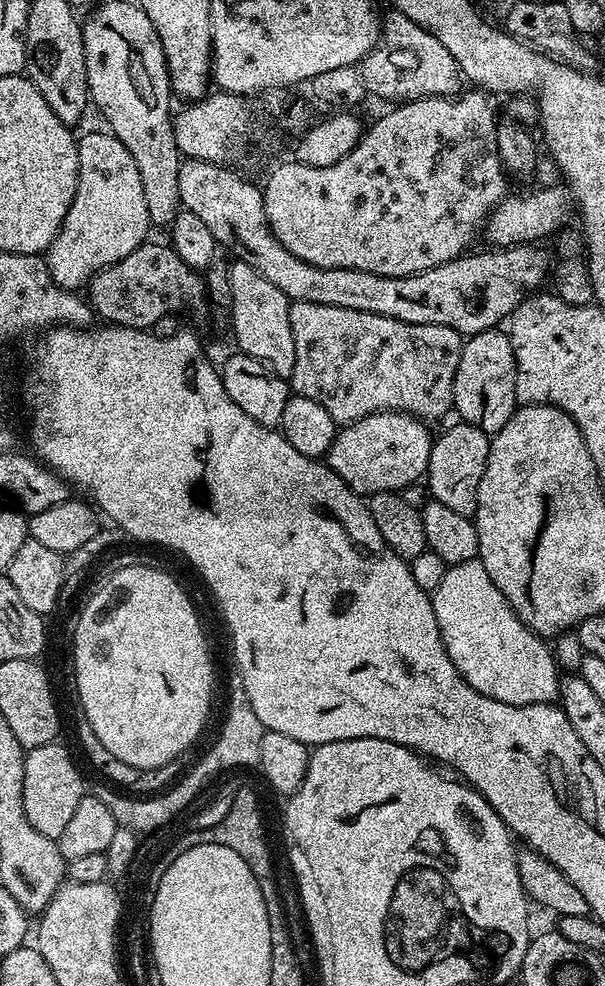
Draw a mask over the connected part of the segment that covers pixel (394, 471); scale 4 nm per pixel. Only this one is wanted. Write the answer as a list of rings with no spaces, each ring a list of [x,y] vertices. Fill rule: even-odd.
[[[375,412],[337,431],[326,463],[365,498],[375,492],[400,492],[425,479],[434,439],[428,428],[425,421],[408,412]]]

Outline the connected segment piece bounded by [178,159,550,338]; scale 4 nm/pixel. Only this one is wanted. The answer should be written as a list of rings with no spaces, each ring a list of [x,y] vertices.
[[[185,159],[180,165],[180,173],[178,174],[178,192],[180,194],[180,203],[189,212],[199,217],[203,224],[209,228],[210,234],[214,234],[217,245],[232,248],[233,257],[236,260],[245,260],[250,266],[254,266],[254,270],[258,270],[258,274],[262,274],[262,278],[274,282],[274,286],[278,286],[278,290],[282,290],[282,294],[288,296],[289,301],[295,302],[318,302],[322,306],[346,306],[350,310],[366,310],[370,314],[382,314],[386,318],[394,318],[402,322],[410,322],[411,324],[433,324],[434,326],[450,326],[450,330],[460,333],[461,337],[467,338],[478,334],[479,332],[491,332],[497,326],[511,317],[514,309],[520,305],[524,297],[535,293],[540,283],[547,281],[550,276],[550,256],[548,264],[548,256],[543,252],[543,247],[529,246],[527,244],[517,244],[515,248],[498,248],[495,250],[487,250],[488,252],[476,252],[465,254],[454,258],[450,262],[442,262],[442,266],[434,266],[425,272],[419,272],[413,276],[383,276],[382,274],[370,274],[366,270],[354,270],[353,268],[315,268],[310,262],[306,262],[302,258],[298,258],[294,254],[290,254],[290,250],[286,250],[286,246],[282,246],[282,242],[278,242],[278,238],[272,232],[270,222],[266,218],[266,206],[264,205],[264,194],[259,187],[255,188],[250,181],[244,176],[239,176],[236,170],[223,164],[215,164],[214,162],[206,162],[205,160],[189,160]]]

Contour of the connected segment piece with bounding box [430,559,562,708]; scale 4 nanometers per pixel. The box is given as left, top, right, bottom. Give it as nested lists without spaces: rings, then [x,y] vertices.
[[[479,559],[445,567],[442,582],[438,582],[430,595],[434,618],[438,618],[438,630],[450,654],[450,662],[454,662],[462,679],[478,690],[478,694],[523,708],[527,704],[551,704],[559,697],[562,676],[553,649],[521,622],[502,590],[490,582],[490,574],[486,574]]]

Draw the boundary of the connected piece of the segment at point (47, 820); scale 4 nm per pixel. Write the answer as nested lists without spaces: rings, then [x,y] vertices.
[[[53,742],[46,746],[29,748],[24,754],[24,773],[22,774],[22,806],[30,826],[38,830],[38,834],[46,834],[46,838],[59,841],[62,830],[74,815],[78,802],[86,794],[84,780],[80,777],[80,768],[72,761],[72,756],[60,745]]]

